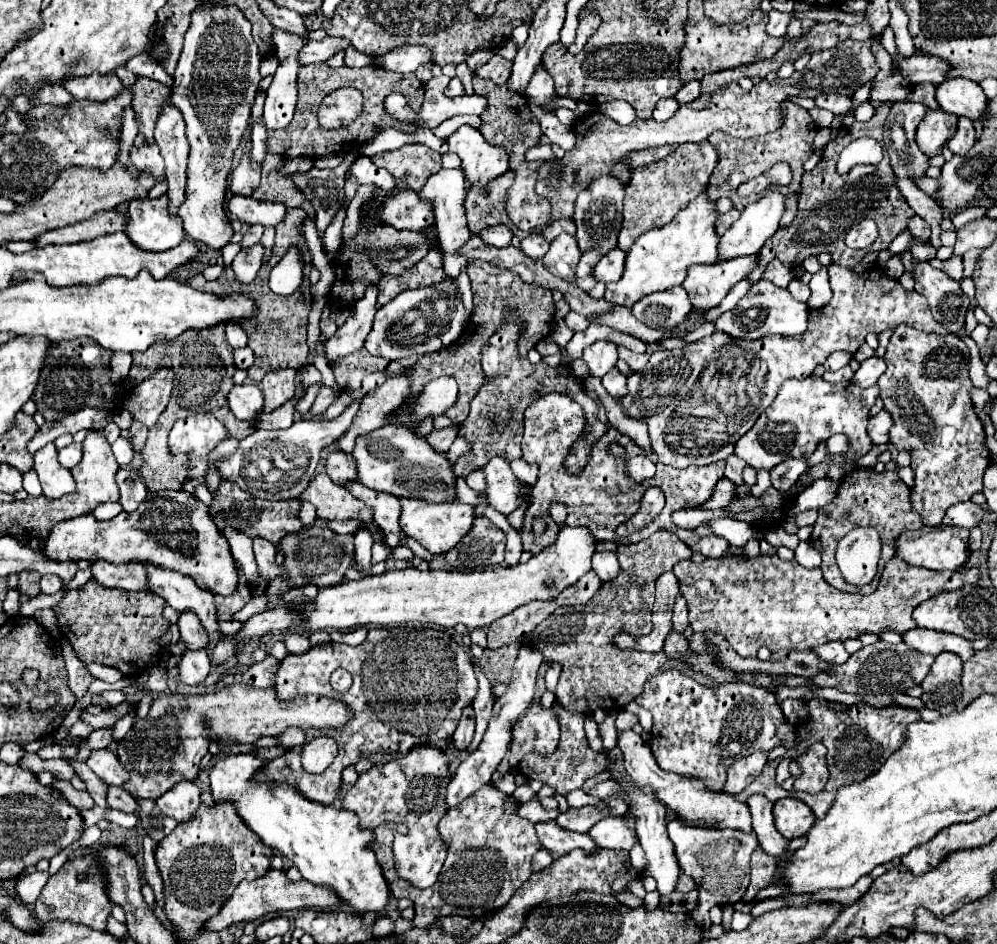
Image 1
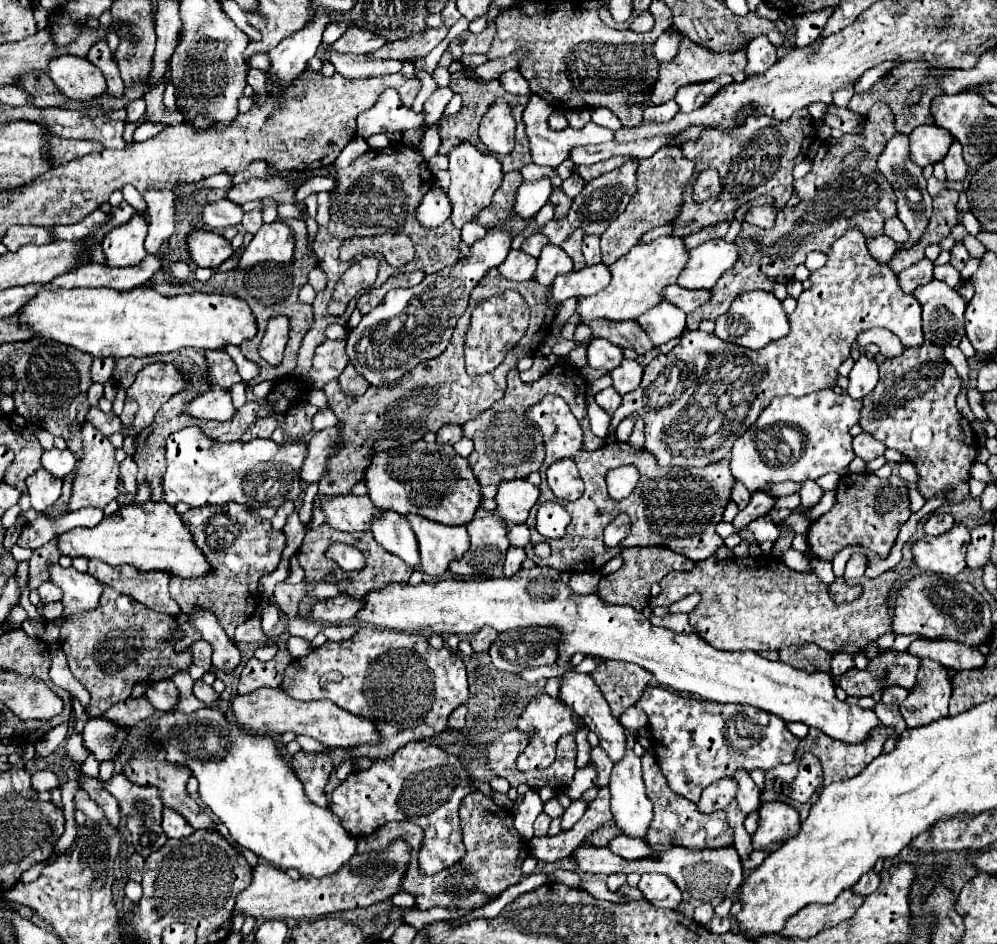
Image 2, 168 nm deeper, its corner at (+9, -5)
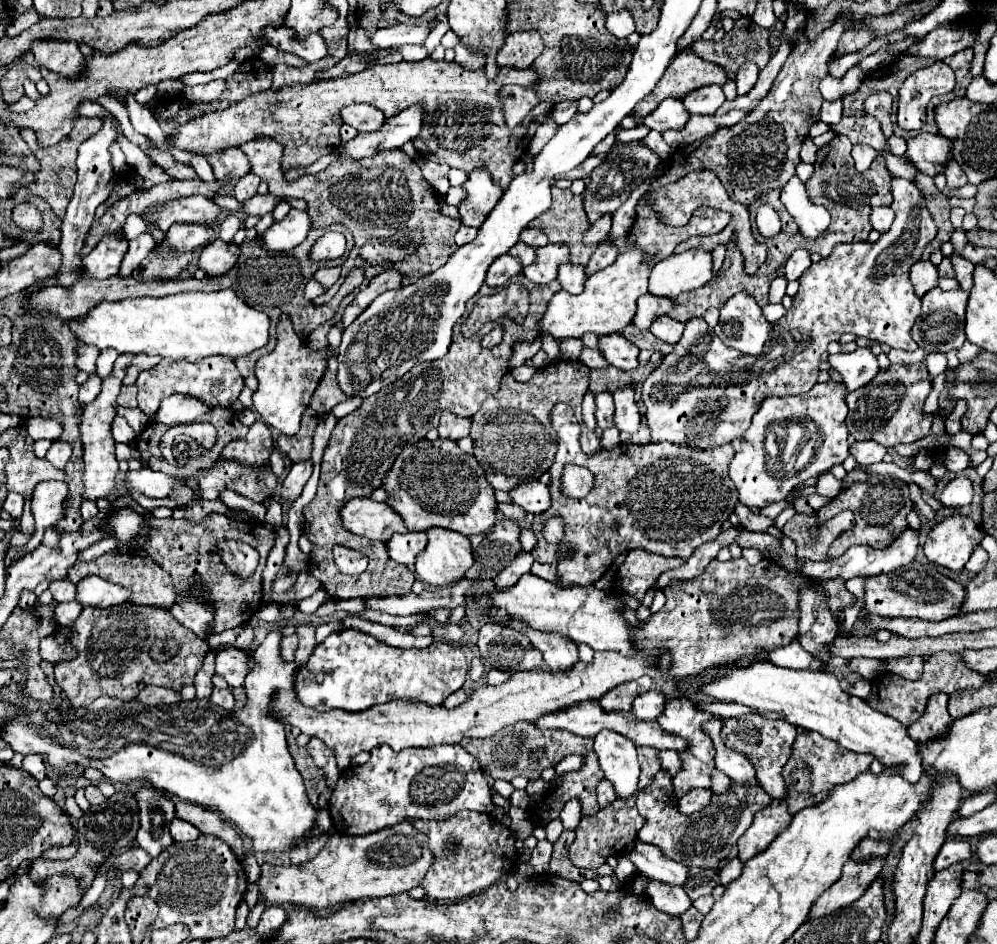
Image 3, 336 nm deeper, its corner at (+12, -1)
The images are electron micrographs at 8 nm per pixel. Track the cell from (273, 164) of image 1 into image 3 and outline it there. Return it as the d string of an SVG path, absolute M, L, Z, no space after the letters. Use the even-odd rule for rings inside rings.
M225 150L225 154L221 154L221 158L213 158L211 162L213 166L213 174L215 178L223 180L237 180L241 176L245 176L251 168L249 158L245 154L241 154L241 150Z

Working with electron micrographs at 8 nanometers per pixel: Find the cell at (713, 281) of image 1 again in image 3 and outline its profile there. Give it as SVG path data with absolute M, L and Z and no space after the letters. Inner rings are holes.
M643 294L637 300L637 314L633 318L633 324L641 330L647 330L653 322L653 318L667 314L675 306L673 298L667 296L655 296L655 294Z

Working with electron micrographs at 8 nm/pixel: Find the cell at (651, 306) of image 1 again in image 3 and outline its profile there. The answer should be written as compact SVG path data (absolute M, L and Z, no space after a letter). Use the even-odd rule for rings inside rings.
M657 316L651 324L651 332L663 340L663 342L669 342L669 344L677 344L677 340L681 338L683 334L683 324L679 320L673 320L671 316Z

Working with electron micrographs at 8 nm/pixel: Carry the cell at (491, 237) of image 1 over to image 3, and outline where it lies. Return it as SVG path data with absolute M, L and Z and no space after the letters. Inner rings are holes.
M461 226L459 232L455 234L455 242L457 242L457 246L461 246L461 244L465 244L465 242L471 242L475 236L477 236L477 228Z

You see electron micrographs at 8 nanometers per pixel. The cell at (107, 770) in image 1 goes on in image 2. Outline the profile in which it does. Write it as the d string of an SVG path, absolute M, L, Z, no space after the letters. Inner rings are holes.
M116 774L112 776L112 780L104 786L110 794L116 796L122 812L126 812L126 826L128 830L132 832L132 844L136 848L138 854L142 854L144 858L150 856L152 852L160 850L164 844L166 844L166 834L160 826L162 822L162 808L164 804L160 802L160 794L154 786L138 786L138 784L132 784L124 774Z

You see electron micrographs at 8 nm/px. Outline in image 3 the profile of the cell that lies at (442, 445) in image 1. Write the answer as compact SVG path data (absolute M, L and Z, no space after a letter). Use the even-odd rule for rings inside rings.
M443 412L441 414L441 424L439 424L437 430L439 430L441 438L459 440L463 436L469 436L469 426L471 426L469 418L459 418L451 412Z

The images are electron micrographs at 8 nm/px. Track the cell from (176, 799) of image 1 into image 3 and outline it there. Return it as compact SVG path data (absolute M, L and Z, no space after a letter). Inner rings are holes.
M173 818L171 824L169 824L169 832L171 832L171 838L177 840L177 842L185 842L185 840L195 840L201 832L197 828L193 828L189 822L185 820L179 820L179 818Z

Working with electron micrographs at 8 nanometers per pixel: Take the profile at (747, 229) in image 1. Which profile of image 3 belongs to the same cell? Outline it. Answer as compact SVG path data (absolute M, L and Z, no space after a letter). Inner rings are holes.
M691 248L659 260L649 276L649 292L675 298L681 292L697 290L711 280L713 256L707 250Z

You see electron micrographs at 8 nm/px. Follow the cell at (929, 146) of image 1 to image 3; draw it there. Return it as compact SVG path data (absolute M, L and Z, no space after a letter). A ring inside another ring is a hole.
M917 134L907 140L905 156L929 176L945 170L945 162L951 158L951 142L941 134Z

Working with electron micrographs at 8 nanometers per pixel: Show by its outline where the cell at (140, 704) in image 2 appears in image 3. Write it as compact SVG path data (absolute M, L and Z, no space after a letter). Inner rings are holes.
M145 686L139 692L137 700L143 702L145 706L165 706L165 704L177 704L179 694L167 688L159 688L159 686Z

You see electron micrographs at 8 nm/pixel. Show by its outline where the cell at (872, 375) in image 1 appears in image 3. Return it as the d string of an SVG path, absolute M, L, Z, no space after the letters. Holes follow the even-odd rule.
M857 348L849 354L829 356L829 364L843 376L843 384L849 392L871 382L879 370L877 358L869 348Z

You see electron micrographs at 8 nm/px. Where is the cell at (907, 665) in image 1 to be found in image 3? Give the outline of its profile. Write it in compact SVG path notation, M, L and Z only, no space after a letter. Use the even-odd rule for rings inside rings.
M891 658L887 660L887 670L901 678L917 680L923 670L923 658Z

